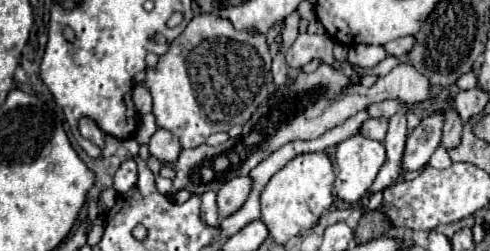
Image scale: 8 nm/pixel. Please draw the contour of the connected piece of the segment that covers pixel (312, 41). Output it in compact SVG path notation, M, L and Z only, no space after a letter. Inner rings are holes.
M302 33L294 41L294 45L286 51L286 63L292 69L300 69L302 65L306 65L306 63L310 63L312 59L318 57L324 63L332 65L332 61L334 61L332 45L334 45L334 41L326 33L316 33L316 35Z

